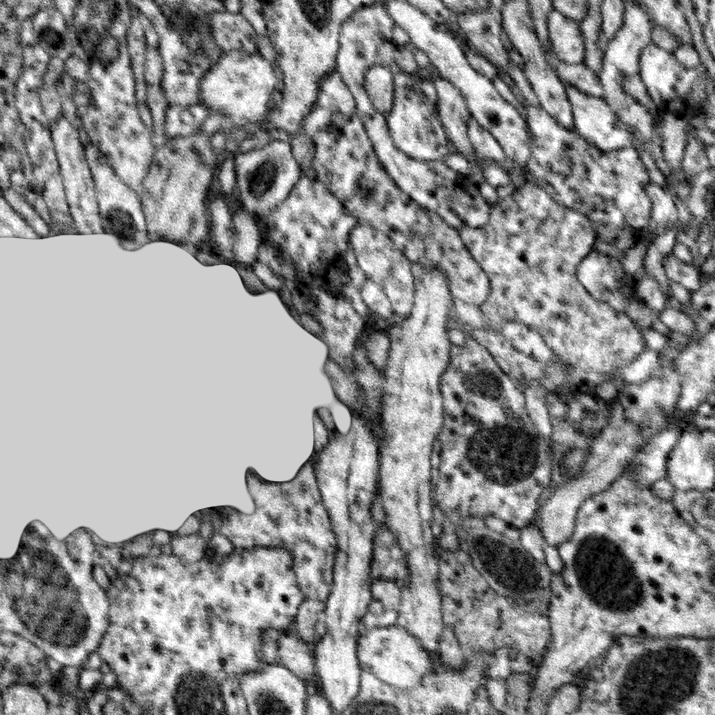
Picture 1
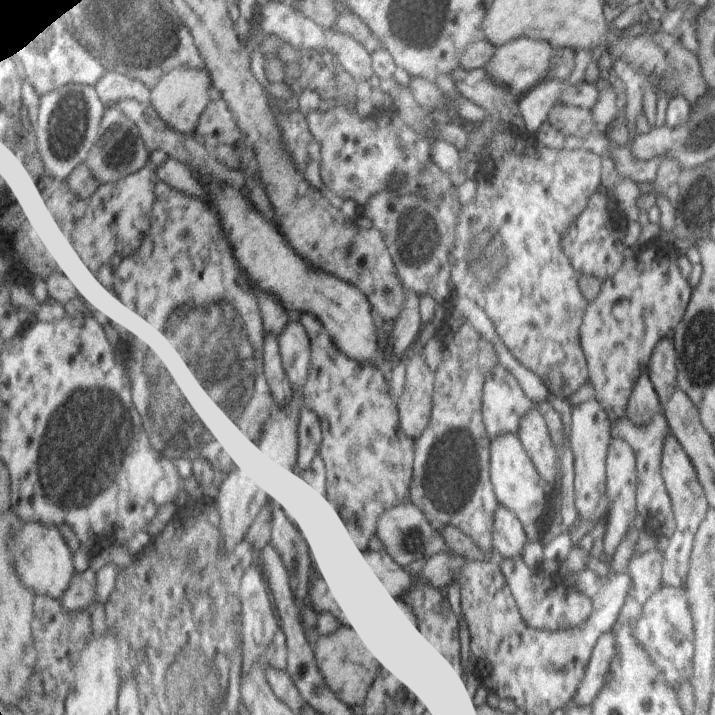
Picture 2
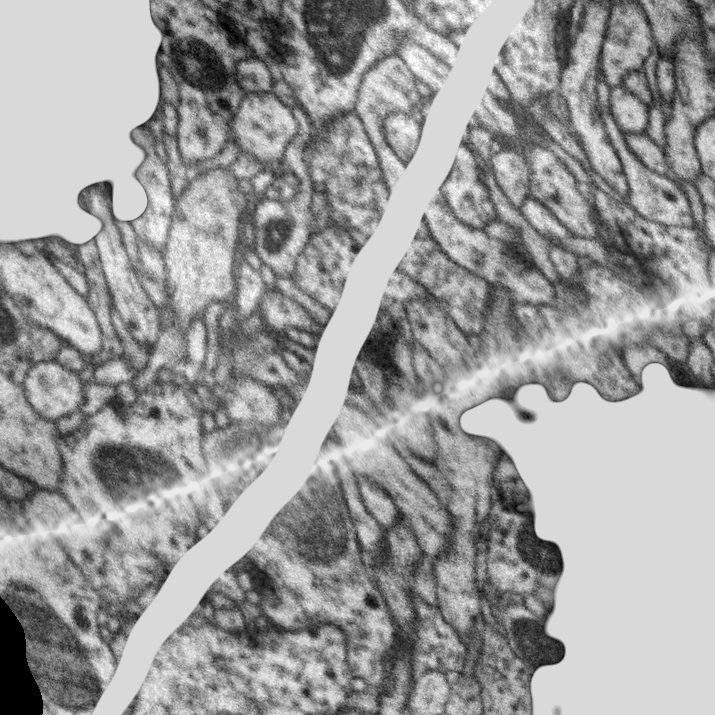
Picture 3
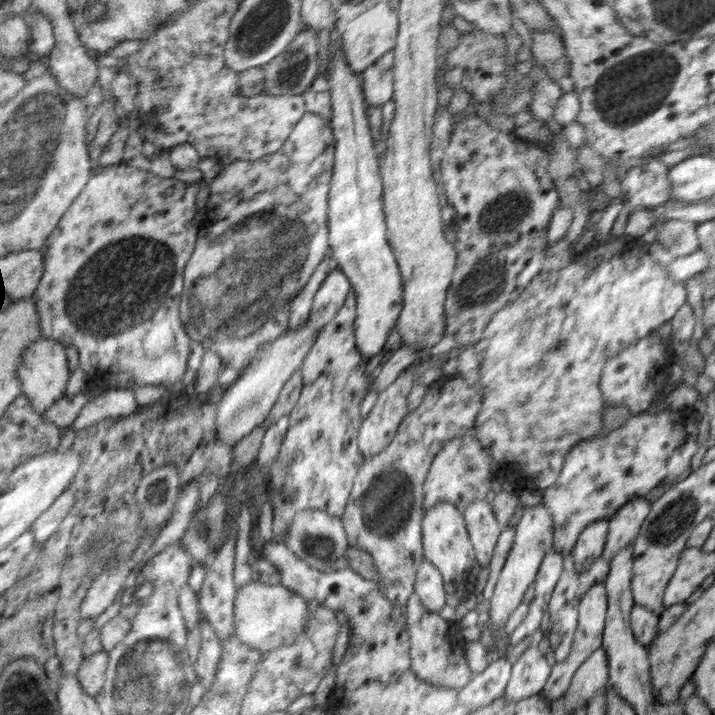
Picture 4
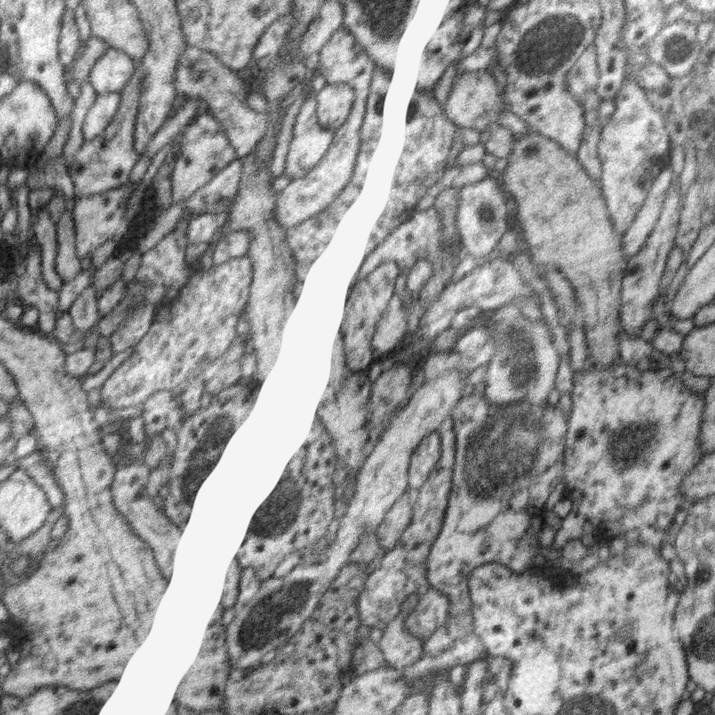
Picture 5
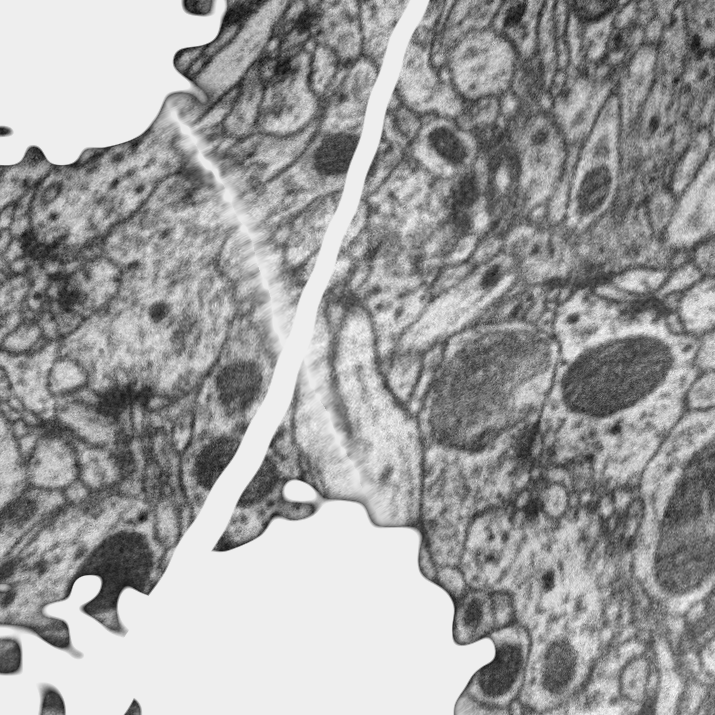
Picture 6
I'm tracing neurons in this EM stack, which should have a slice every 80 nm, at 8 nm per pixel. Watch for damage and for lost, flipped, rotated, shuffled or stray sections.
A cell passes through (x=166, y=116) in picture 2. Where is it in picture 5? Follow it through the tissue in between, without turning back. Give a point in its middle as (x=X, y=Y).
(x=365, y=705)

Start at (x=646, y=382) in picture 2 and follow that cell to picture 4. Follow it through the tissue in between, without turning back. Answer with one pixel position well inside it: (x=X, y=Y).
(x=589, y=546)

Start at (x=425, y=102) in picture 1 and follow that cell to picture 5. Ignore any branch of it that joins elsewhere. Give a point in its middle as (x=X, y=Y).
(x=309, y=142)

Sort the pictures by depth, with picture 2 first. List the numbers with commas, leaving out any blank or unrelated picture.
2, 4, 6, 1, 3, 5

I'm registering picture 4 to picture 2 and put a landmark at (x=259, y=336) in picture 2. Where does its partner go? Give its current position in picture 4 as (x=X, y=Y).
(x=307, y=275)

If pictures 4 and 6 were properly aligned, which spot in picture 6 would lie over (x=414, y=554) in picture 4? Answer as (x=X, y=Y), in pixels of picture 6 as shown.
(x=327, y=108)

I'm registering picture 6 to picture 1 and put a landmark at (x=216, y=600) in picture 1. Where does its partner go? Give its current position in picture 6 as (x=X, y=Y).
(x=535, y=555)

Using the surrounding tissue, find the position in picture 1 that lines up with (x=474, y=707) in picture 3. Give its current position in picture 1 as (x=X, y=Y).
(x=426, y=617)

